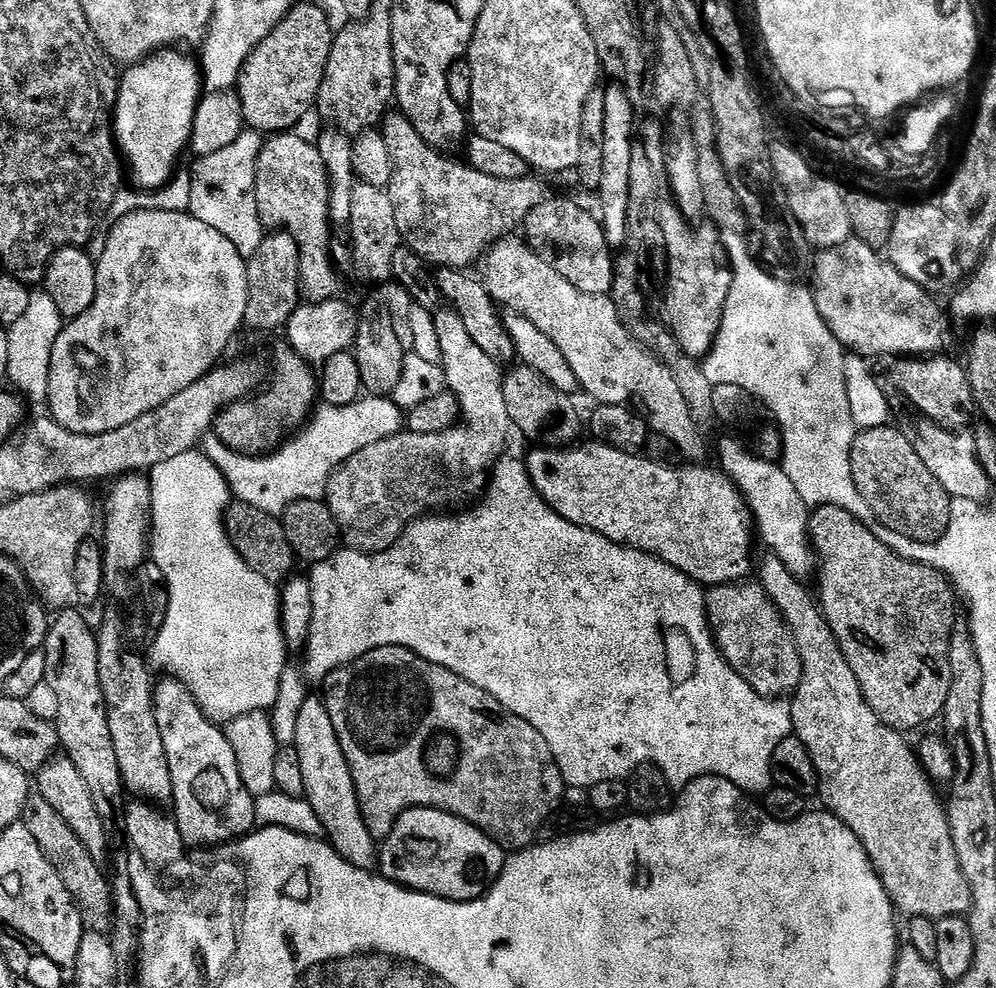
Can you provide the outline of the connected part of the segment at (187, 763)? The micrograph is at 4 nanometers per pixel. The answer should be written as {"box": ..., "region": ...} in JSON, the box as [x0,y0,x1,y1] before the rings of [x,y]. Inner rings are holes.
{"box":[152,679,257,845],"region":[[[166,679],[155,685],[152,697],[158,730],[162,730],[162,746],[166,746],[166,758],[170,762],[171,803],[176,804],[176,825],[185,845],[227,844],[247,836],[257,827],[256,802],[246,786],[242,786],[234,746],[230,746],[224,728],[209,720],[181,680]]]}

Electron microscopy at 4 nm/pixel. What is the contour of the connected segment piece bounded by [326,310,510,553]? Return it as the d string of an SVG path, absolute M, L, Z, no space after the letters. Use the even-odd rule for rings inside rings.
M441 310L435 313L435 317L442 346L440 364L444 370L444 382L447 391L456 396L462 422L436 434L397 431L395 436L374 442L374 446L366 446L366 450L358 450L358 454L351 456L333 472L328 480L326 502L338 522L343 543L358 552L385 552L398 542L413 520L443 513L451 509L448 508L451 504L464 504L476 495L479 497L485 491L486 477L495 469L497 460L505 455L510 425L506 414L506 398L502 398L504 382L501 365L495 364L490 354L474 346L474 338L466 334L466 326L462 326L462 320L456 312Z

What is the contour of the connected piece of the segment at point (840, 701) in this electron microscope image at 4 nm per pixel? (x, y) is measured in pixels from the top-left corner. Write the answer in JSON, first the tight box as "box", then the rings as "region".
{"box":[758,555,971,921],"region":[[[769,555],[767,559],[758,576],[758,583],[783,616],[801,658],[802,682],[796,687],[790,700],[792,731],[802,742],[802,746],[806,746],[816,773],[820,775],[818,800],[860,839],[876,877],[892,899],[892,907],[897,913],[905,912],[905,917],[908,918],[924,916],[932,921],[944,916],[964,916],[971,905],[970,888],[962,878],[958,856],[954,854],[948,814],[941,801],[939,804],[932,797],[932,792],[924,781],[925,773],[913,749],[912,752],[908,749],[908,744],[904,741],[907,739],[901,733],[883,724],[874,710],[870,710],[858,686],[858,678],[854,678],[854,670],[850,670],[850,662],[846,662],[824,613],[820,611],[817,597],[813,593],[811,596],[800,585],[801,577],[786,567],[777,556]]]}

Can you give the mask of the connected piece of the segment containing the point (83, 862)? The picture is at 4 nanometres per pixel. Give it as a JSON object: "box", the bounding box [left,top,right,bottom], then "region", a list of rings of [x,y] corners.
{"box":[22,794,114,933],"region":[[[39,794],[29,795],[22,823],[26,826],[26,830],[30,830],[30,835],[38,842],[42,854],[46,854],[54,870],[60,872],[66,890],[84,917],[85,925],[97,932],[107,933],[114,923],[114,909],[112,886],[106,872],[104,876],[103,870],[100,869],[101,861],[94,859],[90,850],[82,846],[78,834],[74,834],[74,830],[66,826],[66,818],[61,818],[58,810],[54,810],[54,806],[50,806],[50,802],[46,802],[46,798],[42,798]]]}

